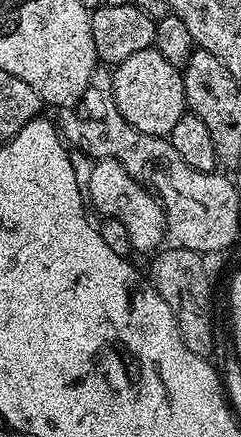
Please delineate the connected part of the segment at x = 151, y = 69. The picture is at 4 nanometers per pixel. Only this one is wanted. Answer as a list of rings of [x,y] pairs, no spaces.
[[[150,48],[127,56],[118,66],[112,67],[113,99],[127,124],[147,136],[163,138],[187,112],[185,105],[185,79],[182,71],[170,64],[157,51]]]

